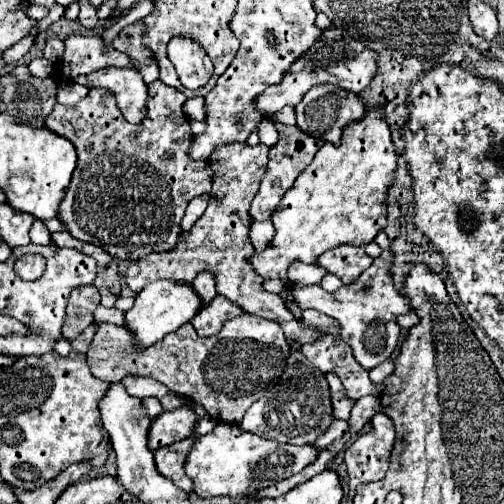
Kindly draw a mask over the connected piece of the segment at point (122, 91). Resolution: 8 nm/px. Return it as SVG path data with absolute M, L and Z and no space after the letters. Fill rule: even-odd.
M108 67L88 75L92 87L104 87L116 95L118 107L126 121L140 123L146 117L148 87L134 67Z

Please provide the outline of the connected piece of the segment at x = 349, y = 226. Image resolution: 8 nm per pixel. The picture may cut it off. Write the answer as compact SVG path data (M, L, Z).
M374 105L366 111L360 121L352 121L346 125L340 145L326 143L318 149L314 161L298 175L296 183L288 189L288 193L280 199L272 217L276 217L276 237L272 239L272 247L254 253L252 265L258 275L264 279L284 279L286 269L292 261L316 263L316 257L322 255L326 249L332 249L342 243L350 245L366 245L370 243L386 225L386 209L388 209L388 189L394 183L396 175L396 147L392 143L390 125L384 119L384 105Z

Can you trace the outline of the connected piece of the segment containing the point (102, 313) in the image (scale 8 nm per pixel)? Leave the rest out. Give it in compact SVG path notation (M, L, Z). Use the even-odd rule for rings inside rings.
M98 307L94 311L94 319L100 321L100 323L116 323L116 325L124 325L126 323L126 313L112 307L112 309L106 309L106 307Z

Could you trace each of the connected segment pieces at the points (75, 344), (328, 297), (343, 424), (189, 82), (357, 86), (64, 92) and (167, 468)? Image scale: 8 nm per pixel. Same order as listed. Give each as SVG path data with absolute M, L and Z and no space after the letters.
M95 324L90 325L84 330L84 333L80 333L72 343L72 351L78 351L78 353L86 353L88 351L88 345L92 343L92 337L94 337L96 331Z
M388 249L388 251L382 251L380 257L376 257L372 265L356 281L352 281L352 285L342 285L334 293L324 291L320 285L292 289L294 301L300 307L300 311L316 309L324 315L334 317L340 323L342 327L340 339L352 347L356 361L368 371L392 355L400 335L400 325L396 319L398 315L412 311L406 295L402 295L394 287L392 273L390 273L392 263L394 263L394 253Z
M332 421L332 425L328 427L328 431L314 443L318 449L326 449L332 441L344 437L344 433L348 433L348 421Z
M172 37L168 43L168 59L172 59L180 83L188 89L198 89L212 77L212 59L196 39Z
M332 25L320 33L320 37L312 45L312 49L308 49L308 53L302 53L302 57L290 65L288 73L284 73L280 83L268 87L260 97L256 97L254 107L264 117L272 119L282 107L286 105L296 107L302 101L302 97L310 91L310 87L318 83L336 83L348 91L362 93L364 89L368 89L374 75L376 75L376 51L366 47L364 41L344 35L340 27Z
M60 83L56 99L62 105L76 105L86 93L88 93L88 87L84 87L84 85L78 85L78 83Z
M190 435L178 443L160 447L154 457L156 457L156 467L160 473L164 473L166 477L170 477L170 481L180 487L186 493L192 493L192 479L186 477L184 473L184 457L188 457L186 453L192 449L194 441L198 441L196 435Z

